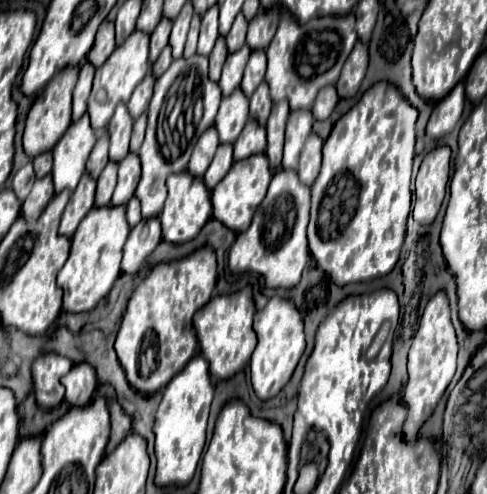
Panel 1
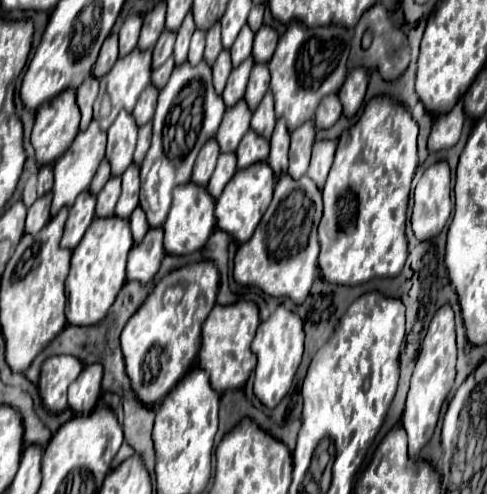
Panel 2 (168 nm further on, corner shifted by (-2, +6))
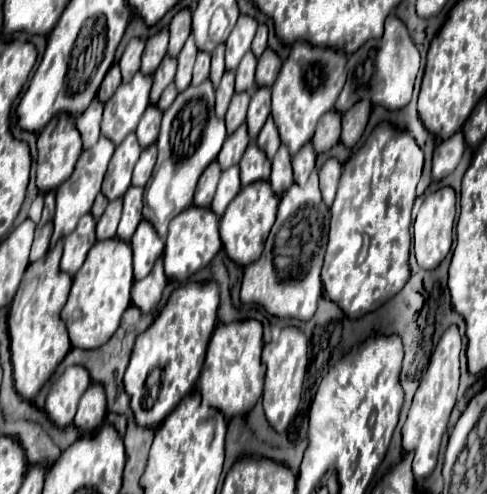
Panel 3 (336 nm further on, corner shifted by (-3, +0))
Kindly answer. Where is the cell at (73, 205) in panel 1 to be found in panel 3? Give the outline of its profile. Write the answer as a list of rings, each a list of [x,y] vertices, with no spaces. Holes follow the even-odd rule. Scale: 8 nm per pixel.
[[[85,214],[77,228],[63,238],[63,256],[61,256],[61,270],[67,274],[75,274],[81,264],[85,262],[85,256],[89,248],[95,244],[95,218],[91,214]]]

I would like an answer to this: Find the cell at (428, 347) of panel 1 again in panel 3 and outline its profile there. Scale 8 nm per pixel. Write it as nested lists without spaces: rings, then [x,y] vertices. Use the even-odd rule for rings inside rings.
[[[449,326],[443,336],[439,338],[439,344],[435,346],[429,366],[425,368],[419,388],[413,396],[413,404],[409,410],[409,416],[403,426],[403,450],[415,452],[413,458],[413,474],[415,478],[427,478],[437,462],[441,438],[447,430],[449,414],[455,406],[457,398],[457,386],[459,386],[459,352],[461,352],[461,338],[457,332],[457,326]]]

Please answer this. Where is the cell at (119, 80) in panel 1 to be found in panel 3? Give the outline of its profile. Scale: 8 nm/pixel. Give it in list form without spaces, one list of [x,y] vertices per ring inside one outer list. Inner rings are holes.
[[[137,72],[129,82],[123,82],[105,102],[101,134],[115,146],[121,144],[129,132],[135,132],[141,114],[149,106],[151,82],[153,78],[149,74]]]

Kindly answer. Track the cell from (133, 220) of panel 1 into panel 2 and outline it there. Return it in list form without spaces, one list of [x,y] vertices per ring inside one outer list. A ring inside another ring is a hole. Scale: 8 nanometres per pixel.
[[[136,208],[130,216],[130,228],[132,228],[132,234],[134,234],[134,244],[140,244],[144,234],[148,232],[148,222],[146,222],[146,214],[142,212],[142,208]]]

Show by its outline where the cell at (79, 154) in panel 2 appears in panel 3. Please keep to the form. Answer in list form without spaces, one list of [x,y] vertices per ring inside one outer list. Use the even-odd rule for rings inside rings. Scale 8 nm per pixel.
[[[105,136],[99,138],[99,142],[89,148],[89,150],[83,150],[77,164],[75,164],[75,170],[73,174],[55,190],[55,198],[57,198],[57,210],[55,210],[55,230],[53,230],[53,240],[51,240],[51,246],[57,242],[57,238],[61,236],[67,236],[73,232],[73,228],[77,226],[79,218],[83,214],[87,214],[93,206],[93,200],[95,196],[101,192],[101,182],[103,182],[103,176],[105,176],[105,170],[107,170],[107,164],[113,156],[113,142],[107,140]]]

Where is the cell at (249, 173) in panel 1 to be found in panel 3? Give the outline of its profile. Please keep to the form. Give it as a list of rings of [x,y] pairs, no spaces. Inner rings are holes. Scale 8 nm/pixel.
[[[259,180],[241,188],[241,192],[231,200],[225,214],[219,220],[219,232],[221,232],[223,248],[235,264],[245,266],[257,260],[257,256],[261,256],[265,236],[269,234],[269,228],[273,226],[273,220],[277,214],[277,204],[279,204],[279,196],[273,194],[271,184],[265,180]]]

